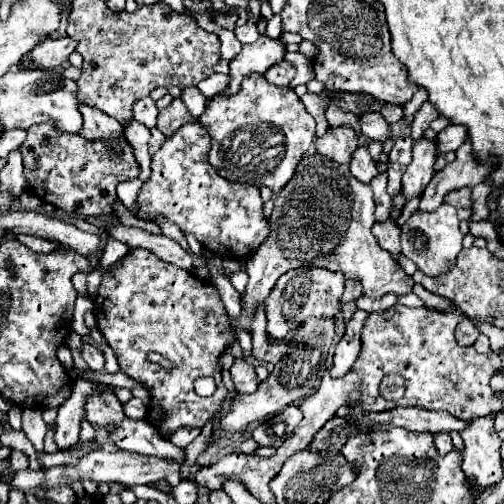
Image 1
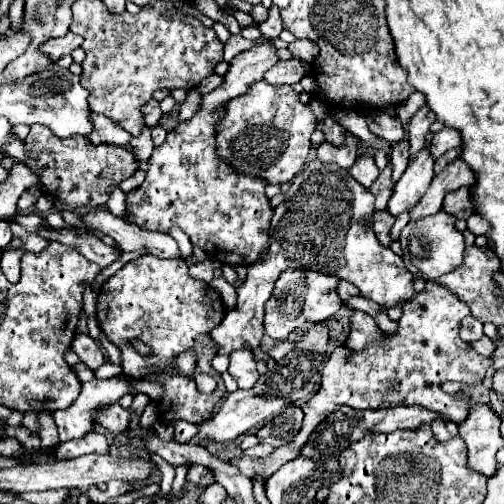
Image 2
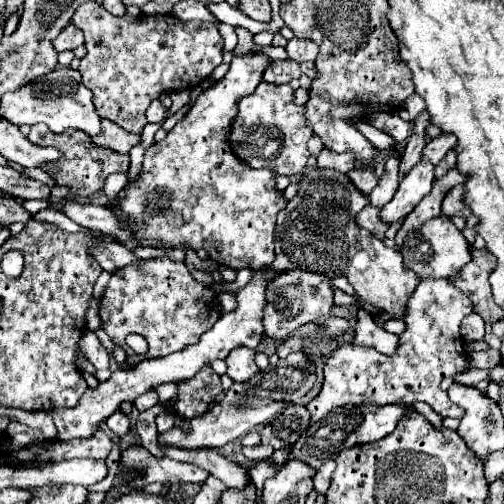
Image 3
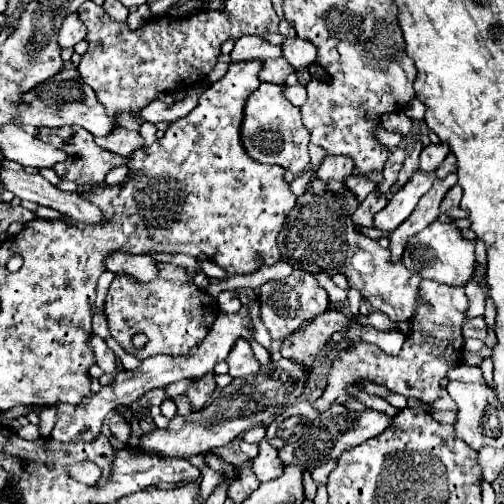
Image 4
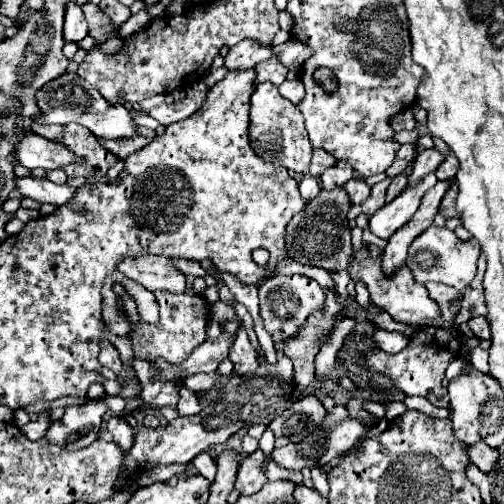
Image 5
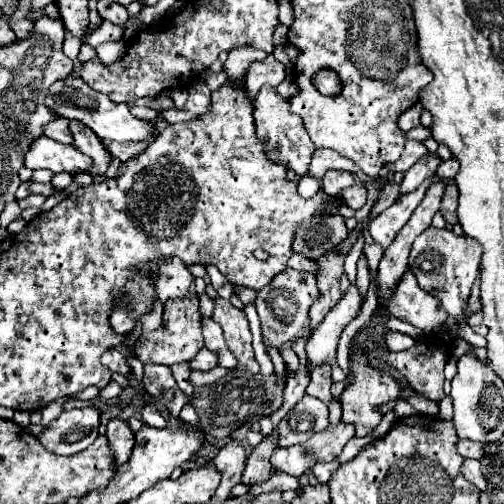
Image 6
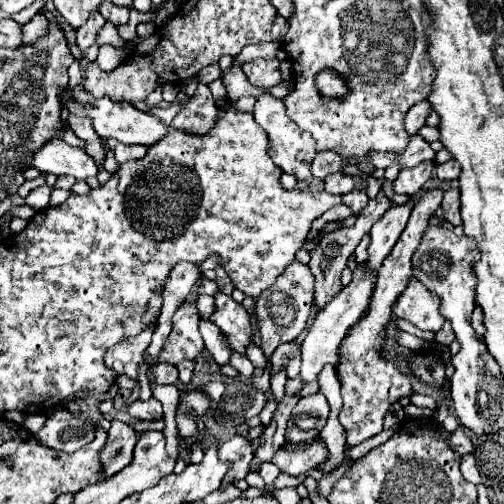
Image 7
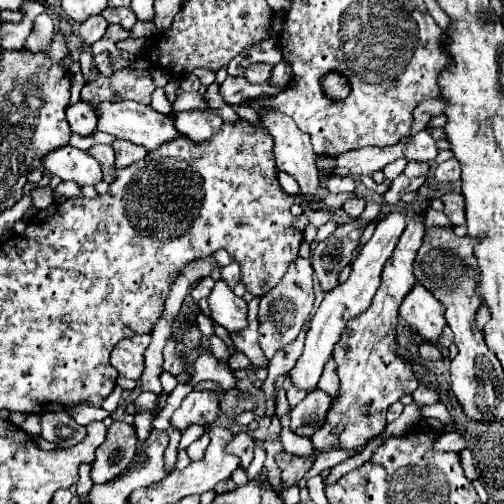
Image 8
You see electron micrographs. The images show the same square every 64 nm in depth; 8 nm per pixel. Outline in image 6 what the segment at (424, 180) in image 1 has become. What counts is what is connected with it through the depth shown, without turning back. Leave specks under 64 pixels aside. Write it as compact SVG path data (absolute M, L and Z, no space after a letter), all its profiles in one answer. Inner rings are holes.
M424 180L424 184L420 184L420 188L416 192L402 196L396 204L392 204L388 210L378 214L370 222L368 230L370 230L376 244L380 244L386 250L394 242L396 234L404 228L404 224L410 220L414 208L420 204L428 186L430 186L430 180Z

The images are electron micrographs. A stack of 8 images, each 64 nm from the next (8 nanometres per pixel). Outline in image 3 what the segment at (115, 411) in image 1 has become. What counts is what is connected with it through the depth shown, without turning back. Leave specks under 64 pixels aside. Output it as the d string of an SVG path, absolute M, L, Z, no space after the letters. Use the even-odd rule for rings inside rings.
M120 410L114 412L114 414L106 420L106 424L108 424L108 428L110 428L118 438L124 438L124 436L128 434L128 430L130 430L130 418L128 418L126 414L122 414Z

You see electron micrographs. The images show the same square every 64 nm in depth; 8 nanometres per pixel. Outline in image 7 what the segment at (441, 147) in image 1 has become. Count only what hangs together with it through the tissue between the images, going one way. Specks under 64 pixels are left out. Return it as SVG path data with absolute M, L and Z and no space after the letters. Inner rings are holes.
M424 162L414 168L402 168L394 182L394 192L408 194L408 196L416 194L424 186L424 182L432 176L432 168L434 168L434 162Z

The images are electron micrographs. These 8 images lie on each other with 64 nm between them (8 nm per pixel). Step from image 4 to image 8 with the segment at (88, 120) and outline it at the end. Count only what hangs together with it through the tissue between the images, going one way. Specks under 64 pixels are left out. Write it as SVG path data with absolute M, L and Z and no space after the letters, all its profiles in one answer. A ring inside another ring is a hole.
M104 102L94 106L94 110L98 110L98 130L112 134L120 140L130 140L134 144L140 144L144 148L148 148L148 152L160 148L160 144L164 142L172 142L176 138L182 138L184 134L176 130L174 126L174 118L170 114L162 114L156 112L152 106L146 104L138 104L138 102Z

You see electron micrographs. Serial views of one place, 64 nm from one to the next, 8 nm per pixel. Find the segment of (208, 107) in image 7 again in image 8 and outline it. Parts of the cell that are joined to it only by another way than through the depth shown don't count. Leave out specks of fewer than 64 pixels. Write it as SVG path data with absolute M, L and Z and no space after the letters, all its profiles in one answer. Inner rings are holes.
M202 110L178 112L174 120L176 120L176 128L180 128L180 132L184 132L184 136L196 144L210 140L214 134L222 130L222 118Z

